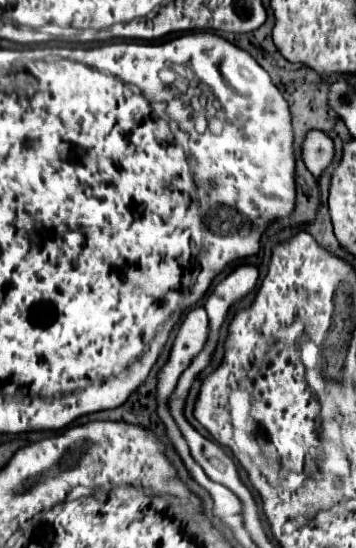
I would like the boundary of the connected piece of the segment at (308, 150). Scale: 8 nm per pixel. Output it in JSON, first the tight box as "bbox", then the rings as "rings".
{"bbox":[302,131,334,177],"rings":[[[312,131],[306,135],[306,141],[302,145],[302,157],[310,173],[314,177],[320,177],[334,159],[334,141],[322,131]]]}

